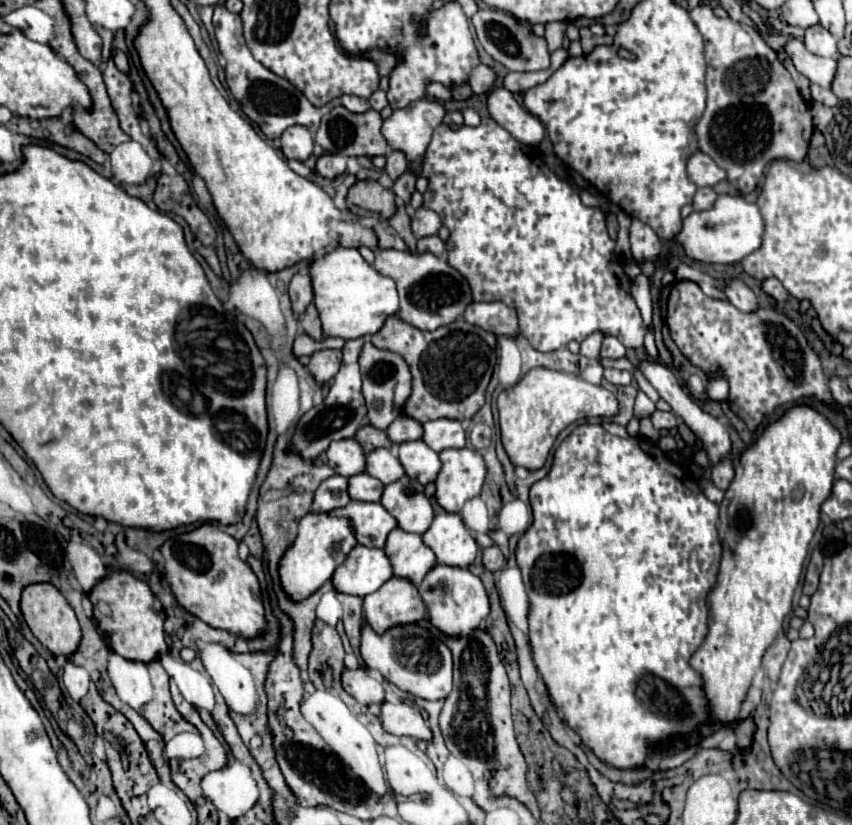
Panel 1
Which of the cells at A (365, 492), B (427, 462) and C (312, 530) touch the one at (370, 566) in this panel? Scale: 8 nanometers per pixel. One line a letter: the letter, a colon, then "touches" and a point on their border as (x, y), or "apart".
A: apart
B: apart
C: touches (344, 560)

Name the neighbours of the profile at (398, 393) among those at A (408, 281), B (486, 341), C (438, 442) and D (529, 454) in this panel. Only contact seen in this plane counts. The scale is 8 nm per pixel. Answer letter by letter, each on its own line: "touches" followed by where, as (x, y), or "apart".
A: apart
B: touches (404, 361)
C: apart
D: apart

